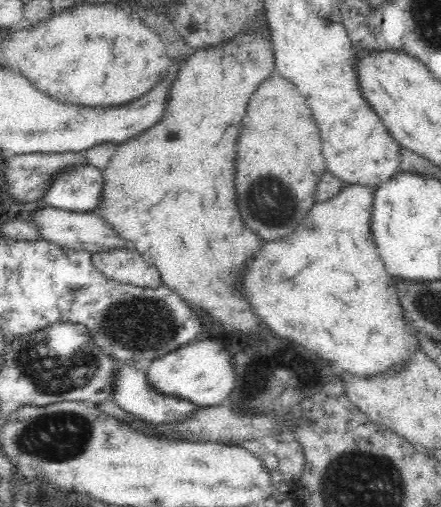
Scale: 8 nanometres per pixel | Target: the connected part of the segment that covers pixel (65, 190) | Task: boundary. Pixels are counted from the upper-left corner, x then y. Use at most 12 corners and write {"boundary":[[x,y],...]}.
{"boundary":[[83,162],[59,171],[45,204],[89,213],[99,206],[102,170]]}

